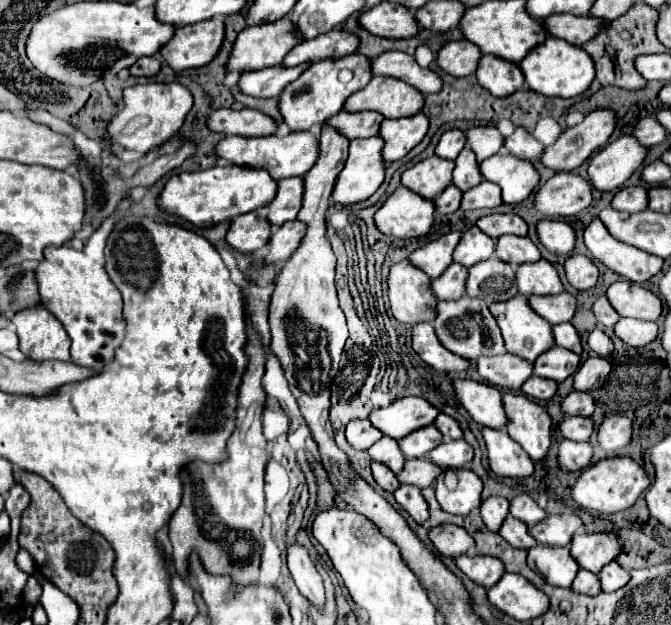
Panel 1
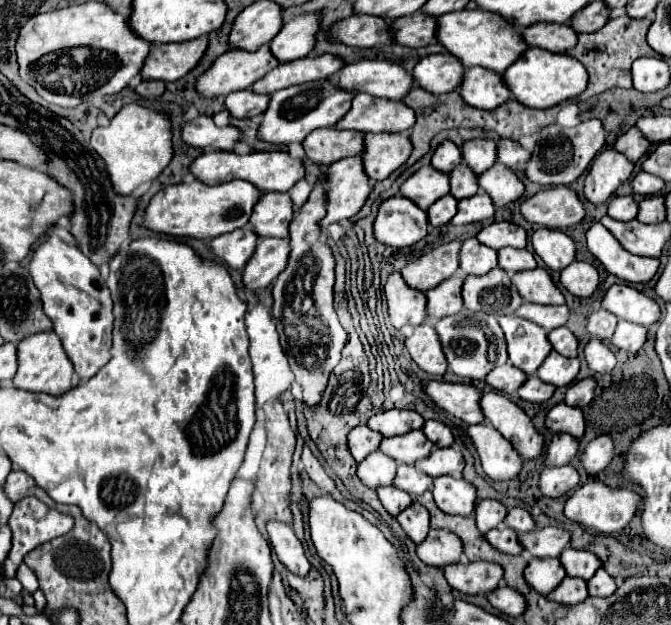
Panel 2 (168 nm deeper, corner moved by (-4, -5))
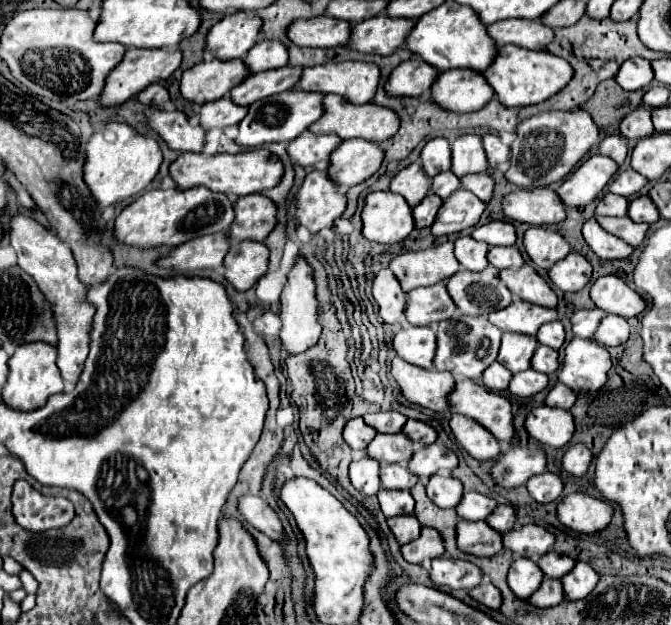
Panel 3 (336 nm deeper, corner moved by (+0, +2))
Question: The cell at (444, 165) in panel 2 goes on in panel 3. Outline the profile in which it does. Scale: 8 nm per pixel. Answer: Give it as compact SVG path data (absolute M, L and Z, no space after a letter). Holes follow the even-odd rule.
M435 137L435 139L427 141L427 145L421 149L421 165L425 169L425 175L429 175L429 177L449 171L451 149L449 149L449 143L445 137Z

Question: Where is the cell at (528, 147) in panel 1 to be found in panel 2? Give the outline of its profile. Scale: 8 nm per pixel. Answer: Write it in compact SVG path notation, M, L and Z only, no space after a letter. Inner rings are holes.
M499 140L497 146L497 160L509 168L517 168L527 164L527 160L531 160L531 152L525 150L519 142L515 140Z

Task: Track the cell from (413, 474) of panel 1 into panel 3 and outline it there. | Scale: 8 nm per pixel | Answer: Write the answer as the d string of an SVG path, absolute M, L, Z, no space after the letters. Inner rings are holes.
M399 463L381 465L381 489L411 489L415 483L417 477Z

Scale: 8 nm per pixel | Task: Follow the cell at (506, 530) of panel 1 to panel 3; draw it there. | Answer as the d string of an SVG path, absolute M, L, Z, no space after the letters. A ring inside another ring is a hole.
M459 521L457 523L457 547L463 553L475 557L493 557L503 549L501 533L491 529L485 521Z

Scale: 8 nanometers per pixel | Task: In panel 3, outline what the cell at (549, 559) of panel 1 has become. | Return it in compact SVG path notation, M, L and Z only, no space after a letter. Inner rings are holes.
M525 557L513 559L513 565L507 575L507 585L515 593L515 597L527 599L531 593L535 593L535 589L539 589L541 581L543 581L543 573L537 567L537 563Z

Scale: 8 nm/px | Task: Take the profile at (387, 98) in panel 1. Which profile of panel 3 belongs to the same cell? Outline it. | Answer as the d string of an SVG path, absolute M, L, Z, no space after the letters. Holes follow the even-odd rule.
M335 95L323 97L323 115L309 127L309 131L317 133L317 135L335 133L343 141L353 139L353 137L361 137L361 139L375 141L375 143L383 143L383 141L391 139L397 133L397 129L399 129L399 117L393 111L389 111L385 107L377 107L373 103L367 103L367 105L343 103L343 97L335 97Z

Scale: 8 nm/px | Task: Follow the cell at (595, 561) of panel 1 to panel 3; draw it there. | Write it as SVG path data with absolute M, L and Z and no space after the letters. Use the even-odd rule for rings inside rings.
M549 551L545 553L541 559L539 559L539 569L543 571L545 577L551 577L551 579L559 579L563 577L565 573L569 573L575 565L575 561L571 557L565 557L565 555L559 555L555 551Z

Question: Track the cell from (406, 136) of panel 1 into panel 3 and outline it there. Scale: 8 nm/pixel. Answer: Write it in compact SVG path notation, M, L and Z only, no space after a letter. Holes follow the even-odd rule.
M347 139L329 157L327 175L339 189L349 189L353 185L369 179L383 161L383 147L373 141Z

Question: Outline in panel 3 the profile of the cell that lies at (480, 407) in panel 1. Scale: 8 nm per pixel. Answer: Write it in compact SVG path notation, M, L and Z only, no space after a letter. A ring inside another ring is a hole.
M393 357L391 375L395 377L399 391L407 403L439 413L447 411L447 395L455 385L451 373L427 371L403 361L401 357Z

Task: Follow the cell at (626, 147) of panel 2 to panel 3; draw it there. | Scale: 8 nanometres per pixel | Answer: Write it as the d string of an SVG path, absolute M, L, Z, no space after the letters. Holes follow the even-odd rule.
M607 135L597 149L601 155L611 157L617 165L621 165L627 157L627 139L623 139L623 135Z

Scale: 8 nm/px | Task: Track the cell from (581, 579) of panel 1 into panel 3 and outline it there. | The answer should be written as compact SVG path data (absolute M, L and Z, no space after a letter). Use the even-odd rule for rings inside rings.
M543 579L541 587L527 599L527 603L539 607L539 609L547 609L547 607L555 607L565 599L563 595L563 587L559 579Z

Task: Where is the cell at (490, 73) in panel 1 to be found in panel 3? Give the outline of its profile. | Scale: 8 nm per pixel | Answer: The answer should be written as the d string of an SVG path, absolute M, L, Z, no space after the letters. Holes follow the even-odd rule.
M449 69L439 73L431 85L429 101L451 113L479 111L493 97L481 73L471 69Z

